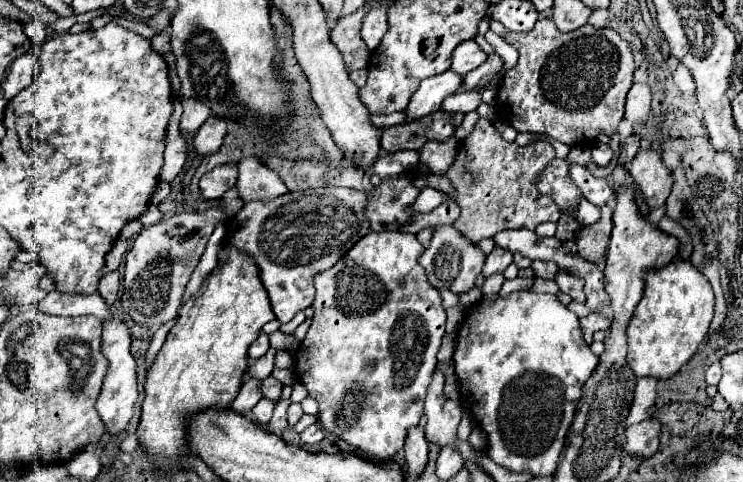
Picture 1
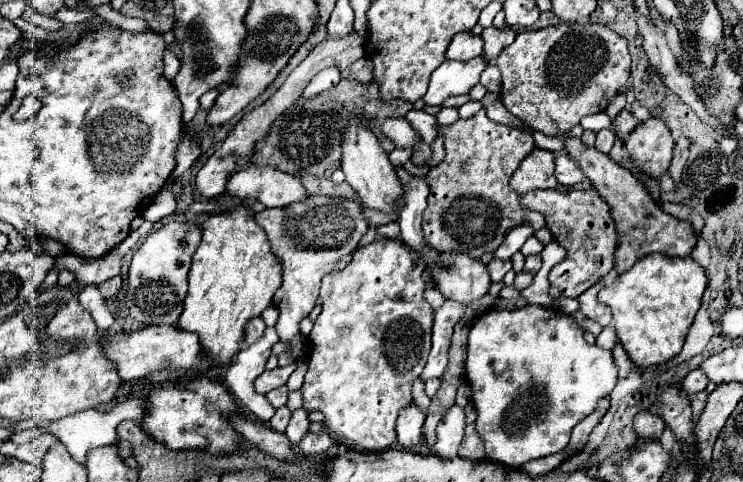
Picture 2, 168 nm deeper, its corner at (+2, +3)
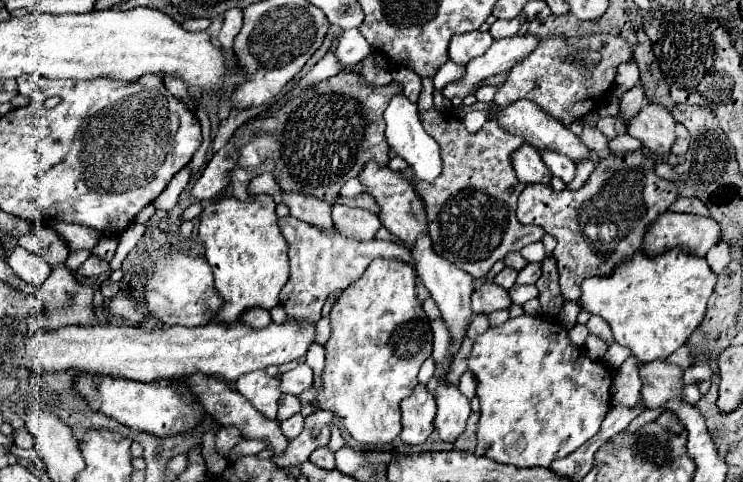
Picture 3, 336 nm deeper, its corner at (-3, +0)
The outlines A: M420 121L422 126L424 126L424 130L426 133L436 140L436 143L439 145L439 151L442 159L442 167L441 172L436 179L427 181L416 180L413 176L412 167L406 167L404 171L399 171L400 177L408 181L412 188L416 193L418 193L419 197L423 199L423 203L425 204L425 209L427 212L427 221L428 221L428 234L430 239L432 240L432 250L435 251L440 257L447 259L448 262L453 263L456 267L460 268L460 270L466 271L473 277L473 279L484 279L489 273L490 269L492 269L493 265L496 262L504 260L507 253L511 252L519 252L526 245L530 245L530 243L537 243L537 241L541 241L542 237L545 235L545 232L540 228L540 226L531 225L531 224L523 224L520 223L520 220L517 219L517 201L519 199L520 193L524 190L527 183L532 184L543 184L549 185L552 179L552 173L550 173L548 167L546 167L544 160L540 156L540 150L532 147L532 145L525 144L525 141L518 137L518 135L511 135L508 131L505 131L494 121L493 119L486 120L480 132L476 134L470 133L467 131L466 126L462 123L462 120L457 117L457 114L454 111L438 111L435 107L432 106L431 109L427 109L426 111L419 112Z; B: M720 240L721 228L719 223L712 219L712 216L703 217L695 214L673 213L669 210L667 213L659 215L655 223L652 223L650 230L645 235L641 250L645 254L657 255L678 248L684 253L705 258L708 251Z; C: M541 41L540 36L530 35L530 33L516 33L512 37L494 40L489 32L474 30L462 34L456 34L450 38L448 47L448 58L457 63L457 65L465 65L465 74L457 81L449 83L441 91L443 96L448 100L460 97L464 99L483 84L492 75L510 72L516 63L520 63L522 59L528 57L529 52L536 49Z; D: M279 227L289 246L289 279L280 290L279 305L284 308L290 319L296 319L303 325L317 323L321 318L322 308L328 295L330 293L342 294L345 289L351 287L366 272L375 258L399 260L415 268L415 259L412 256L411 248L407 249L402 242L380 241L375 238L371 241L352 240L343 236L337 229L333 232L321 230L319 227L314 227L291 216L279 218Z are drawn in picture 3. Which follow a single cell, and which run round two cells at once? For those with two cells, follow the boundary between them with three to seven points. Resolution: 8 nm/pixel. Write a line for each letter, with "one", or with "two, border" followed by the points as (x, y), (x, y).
A: two, border (524, 144), (521, 144), (510, 155), (510, 161), (515, 175), (525, 184)
B: one
C: two, border (495, 40), (482, 54), (472, 58), (465, 65)
D: one

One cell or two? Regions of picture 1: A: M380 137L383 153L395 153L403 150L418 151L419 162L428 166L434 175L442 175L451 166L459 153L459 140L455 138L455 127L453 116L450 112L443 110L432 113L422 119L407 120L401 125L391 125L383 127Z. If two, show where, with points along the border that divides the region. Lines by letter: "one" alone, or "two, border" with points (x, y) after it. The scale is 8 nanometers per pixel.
A: two, border (453, 134), (442, 141), (434, 138), (427, 140), (419, 152)

